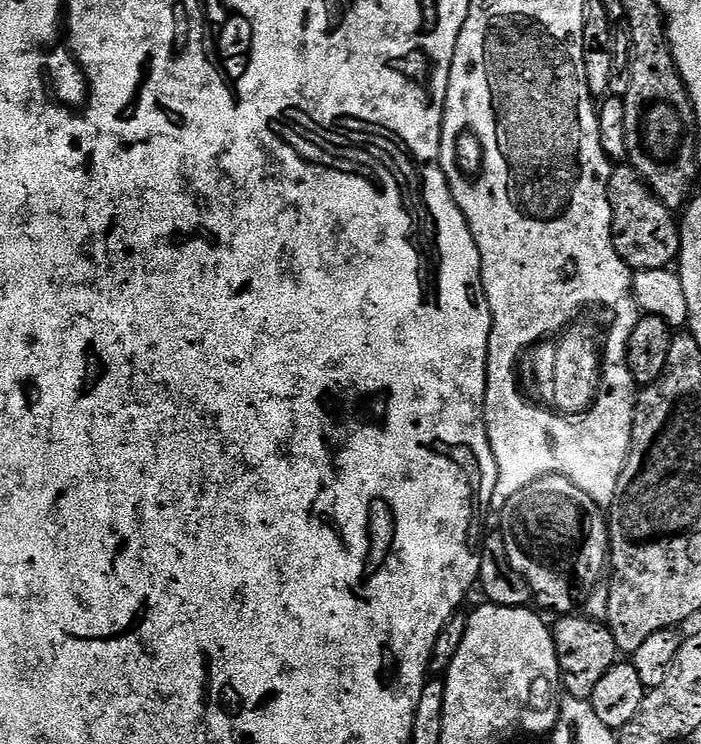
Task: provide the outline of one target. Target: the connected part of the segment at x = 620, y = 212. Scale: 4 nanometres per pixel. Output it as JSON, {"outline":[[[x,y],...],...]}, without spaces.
{"outline":[[[631,166],[613,167],[612,177],[608,183],[608,197],[613,213],[615,213],[612,217],[612,241],[616,247],[616,253],[627,262],[628,267],[636,272],[658,270],[659,268],[671,269],[677,263],[680,255],[680,237],[673,234],[674,220],[668,217],[671,216],[670,209],[654,195],[643,178]]]}

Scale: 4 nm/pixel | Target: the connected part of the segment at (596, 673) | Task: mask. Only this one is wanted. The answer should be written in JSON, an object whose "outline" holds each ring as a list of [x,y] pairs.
{"outline":[[[564,614],[557,620],[560,621],[552,628],[552,641],[556,647],[563,691],[574,700],[591,700],[606,670],[618,662],[614,634],[610,634],[607,623],[587,614]]]}

